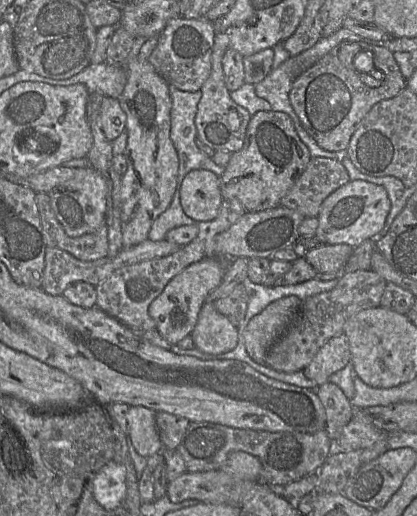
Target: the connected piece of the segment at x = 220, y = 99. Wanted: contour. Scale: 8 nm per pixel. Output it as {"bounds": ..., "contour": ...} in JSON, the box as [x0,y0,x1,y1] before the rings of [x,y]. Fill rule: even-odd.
{"bounds":[195,34,250,153],"contour":[[[216,34],[212,52],[212,68],[209,77],[201,88],[202,97],[198,103],[195,125],[197,137],[215,151],[235,153],[242,149],[246,137],[250,113],[231,98],[226,87],[223,72],[223,56],[228,49],[229,39],[225,34]]]}

